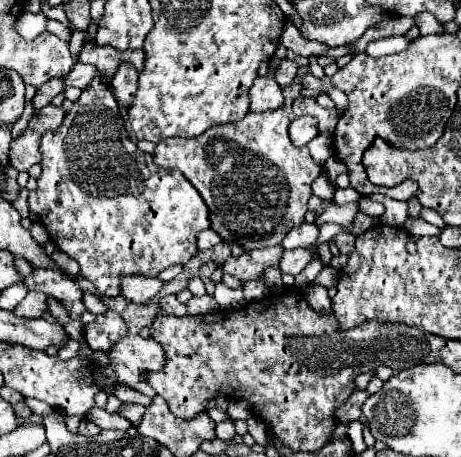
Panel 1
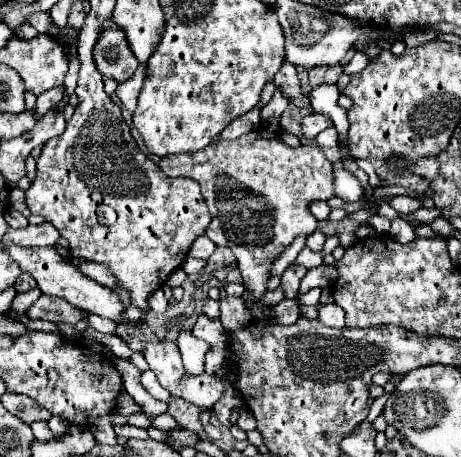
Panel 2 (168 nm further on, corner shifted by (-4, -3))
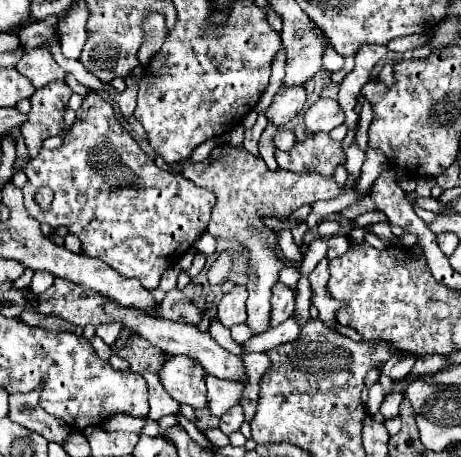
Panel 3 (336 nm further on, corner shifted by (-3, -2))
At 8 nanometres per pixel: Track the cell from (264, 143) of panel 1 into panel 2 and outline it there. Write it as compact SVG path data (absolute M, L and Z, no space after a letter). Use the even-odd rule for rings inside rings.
M264 126L236 138L236 140L220 140L202 148L200 152L182 152L176 156L162 158L162 172L166 176L186 176L200 184L202 196L208 204L212 222L206 228L206 236L218 244L228 246L236 258L242 278L256 300L266 294L268 270L272 260L284 252L292 244L296 236L312 234L316 230L316 220L310 214L310 202L328 200L334 196L332 190L332 164L326 160L320 148L292 148L282 140L284 130L268 132Z

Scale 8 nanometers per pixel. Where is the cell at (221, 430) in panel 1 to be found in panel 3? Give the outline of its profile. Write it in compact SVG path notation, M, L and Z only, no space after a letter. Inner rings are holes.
M207 375L207 407L215 417L221 417L227 413L233 405L239 403L239 397L243 393L243 385L239 381L223 381L215 379L213 375ZM235 397L235 399L229 399Z

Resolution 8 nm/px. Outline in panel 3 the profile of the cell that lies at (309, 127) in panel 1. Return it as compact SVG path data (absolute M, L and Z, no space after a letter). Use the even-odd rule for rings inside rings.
M317 99L307 111L305 111L305 125L311 133L319 131L331 131L339 127L345 121L345 113L333 99Z

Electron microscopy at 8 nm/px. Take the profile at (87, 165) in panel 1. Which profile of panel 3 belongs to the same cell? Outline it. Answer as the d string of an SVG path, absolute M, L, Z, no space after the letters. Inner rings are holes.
M93 91L83 99L83 107L77 111L77 121L67 131L63 145L51 151L41 149L41 153L29 161L23 171L27 175L27 185L23 187L25 207L33 219L39 223L65 225L71 235L81 239L85 255L103 259L123 277L139 279L149 291L159 285L163 271L177 263L207 229L211 209L215 205L215 195L211 195L211 191L197 187L181 175L171 175L159 169L155 159L149 157L117 121L111 103ZM39 187L49 187L55 193L49 211L41 211L33 199Z

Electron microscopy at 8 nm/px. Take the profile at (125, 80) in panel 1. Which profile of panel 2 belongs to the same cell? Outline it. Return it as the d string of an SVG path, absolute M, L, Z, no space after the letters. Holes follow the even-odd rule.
M112 20L104 22L104 32L94 48L94 62L102 76L112 76L118 84L126 82L138 68L138 60L130 52L124 32Z

